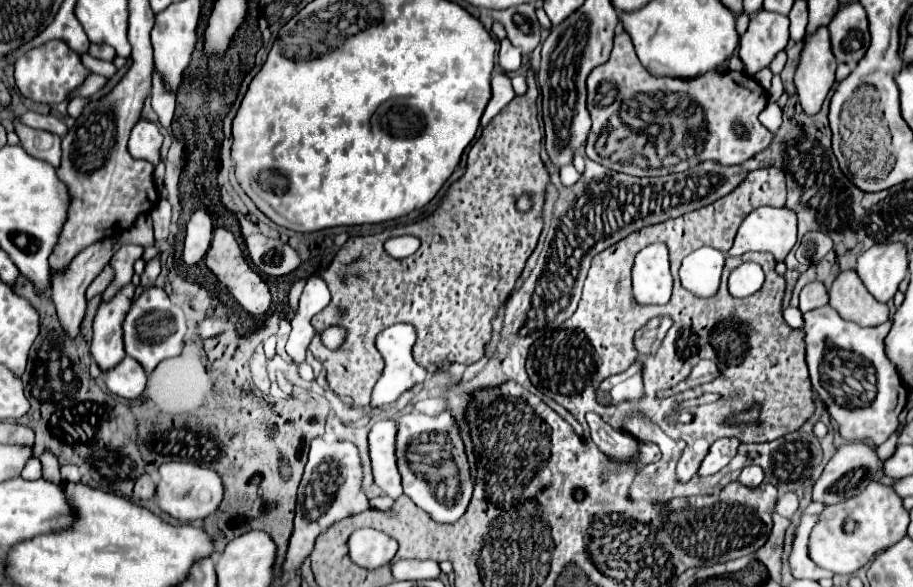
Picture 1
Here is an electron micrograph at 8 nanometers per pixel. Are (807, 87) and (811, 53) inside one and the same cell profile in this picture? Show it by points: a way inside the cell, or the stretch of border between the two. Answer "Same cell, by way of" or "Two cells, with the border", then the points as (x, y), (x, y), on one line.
Same cell, by way of (808, 70)

